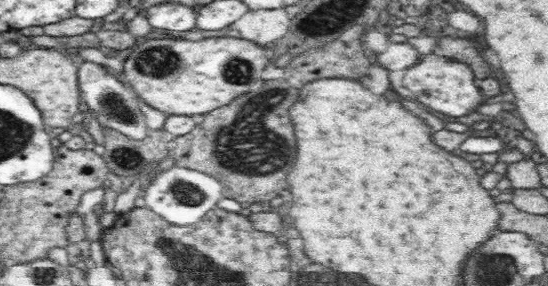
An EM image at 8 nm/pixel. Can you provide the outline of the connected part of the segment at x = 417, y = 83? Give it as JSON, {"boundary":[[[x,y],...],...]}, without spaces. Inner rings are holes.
{"boundary":[[[433,52],[423,55],[419,62],[407,69],[402,83],[405,88],[415,92],[413,98],[417,98],[418,103],[422,102],[425,106],[429,106],[429,109],[457,118],[477,112],[477,109],[485,104],[485,94],[481,94],[481,90],[473,84],[473,80],[475,76],[467,64],[453,62],[446,57],[439,58]]]}

